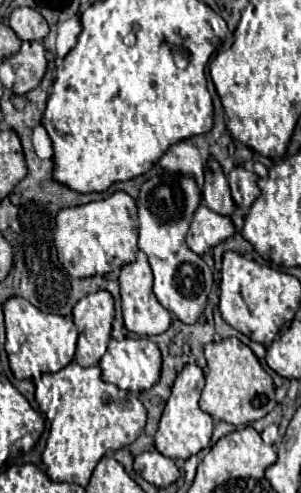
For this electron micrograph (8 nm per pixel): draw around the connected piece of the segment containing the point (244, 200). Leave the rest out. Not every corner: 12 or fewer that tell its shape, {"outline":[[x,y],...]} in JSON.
{"outline":[[242,166],[227,176],[234,202],[250,207],[258,177]]}

